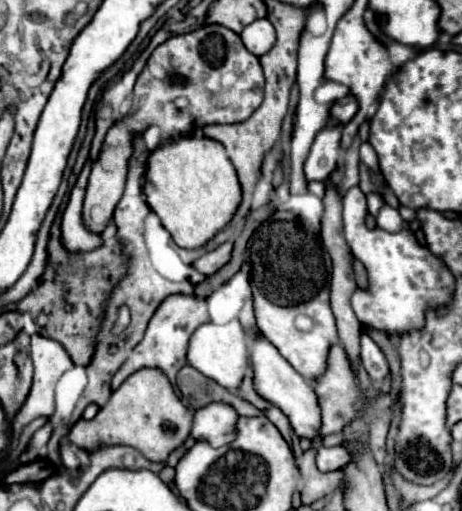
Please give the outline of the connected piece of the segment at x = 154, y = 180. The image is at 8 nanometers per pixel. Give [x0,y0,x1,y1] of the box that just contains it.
[144,136,242,248]

